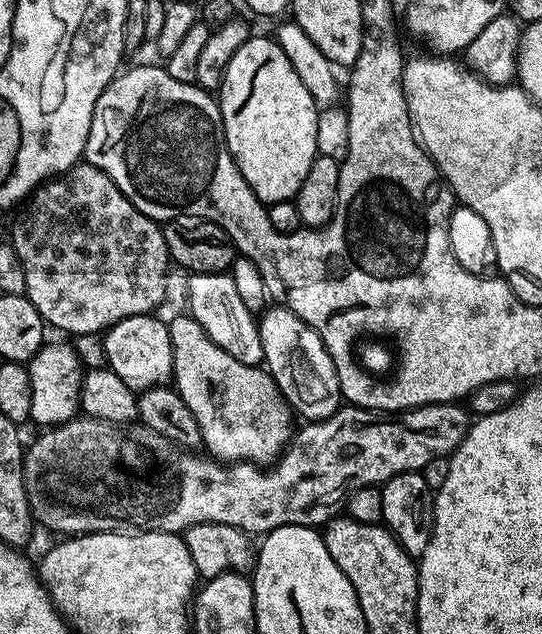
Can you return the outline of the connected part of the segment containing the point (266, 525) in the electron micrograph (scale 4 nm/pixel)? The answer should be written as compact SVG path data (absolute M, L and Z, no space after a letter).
M459 403L450 404L427 404L421 408L407 408L405 412L375 412L369 408L353 408L351 406L341 406L336 409L333 416L327 416L325 420L305 423L304 429L297 431L293 435L289 445L284 450L283 456L265 471L263 467L247 462L232 462L225 466L212 458L205 458L200 454L193 454L188 450L181 450L175 444L171 444L162 434L154 434L145 424L133 422L130 424L115 424L109 420L94 420L91 416L81 415L73 418L66 424L57 424L49 427L36 441L27 445L24 453L24 489L28 495L28 507L32 514L32 519L37 525L49 528L52 532L64 532L60 534L83 534L85 532L110 532L117 526L123 526L128 530L139 530L141 532L175 532L183 534L188 531L190 526L199 524L229 524L235 528L243 528L249 534L267 534L273 532L278 526L287 524L307 524L309 526L324 526L333 519L335 504L343 505L348 497L358 488L363 488L369 484L379 485L385 480L394 478L403 472L419 472L427 469L427 464L431 460L436 460L439 456L443 458L451 457L456 451L456 447L464 441L465 434L470 427L470 416L467 411L460 409Z

